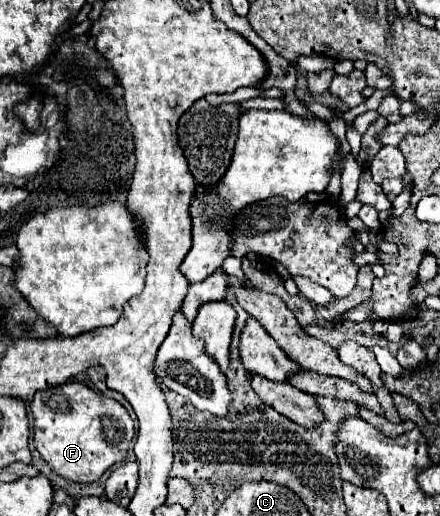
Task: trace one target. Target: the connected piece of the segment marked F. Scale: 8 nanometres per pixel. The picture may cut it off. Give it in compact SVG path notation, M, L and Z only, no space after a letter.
M75 380L35 392L35 396L31 400L31 412L35 418L33 442L35 442L37 452L43 456L43 460L59 476L63 476L71 482L95 482L95 480L99 480L105 470L109 470L111 466L125 460L129 444L133 440L133 434L135 434L133 420L131 420L129 412L119 402L115 402L115 400L95 392L87 384L75 382Z

